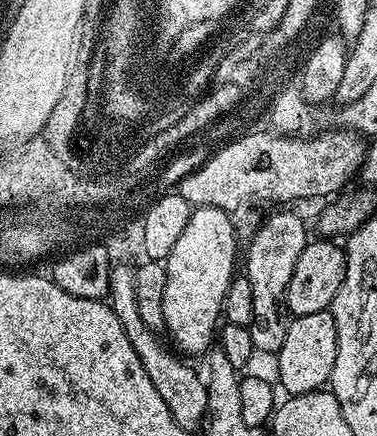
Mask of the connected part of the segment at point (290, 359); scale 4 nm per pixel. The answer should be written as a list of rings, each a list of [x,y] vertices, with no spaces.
[[[329,310],[312,312],[308,316],[294,316],[289,319],[284,344],[278,349],[278,378],[287,395],[307,394],[321,390],[330,381],[332,364],[336,364],[336,320]]]

